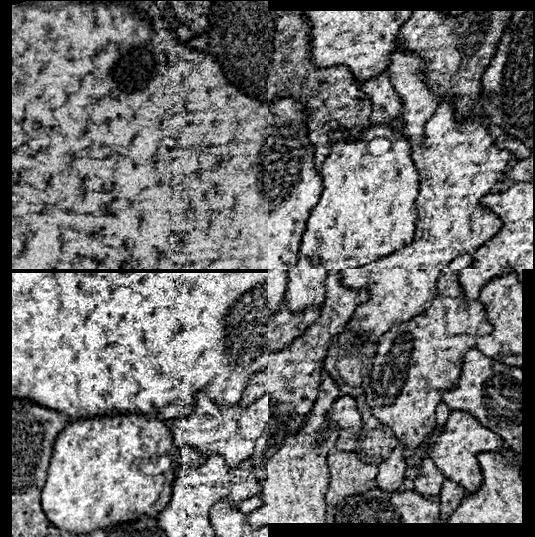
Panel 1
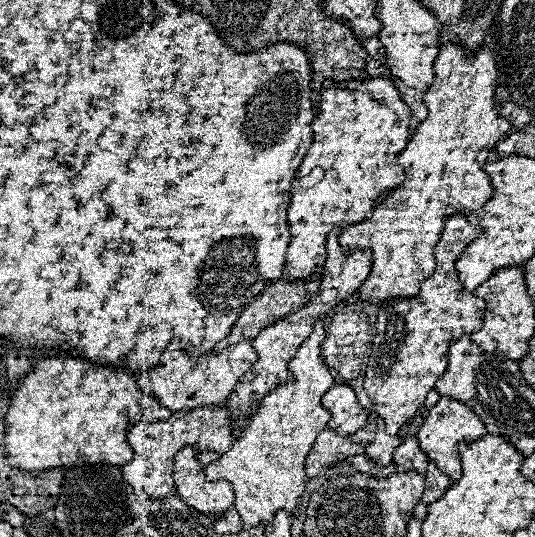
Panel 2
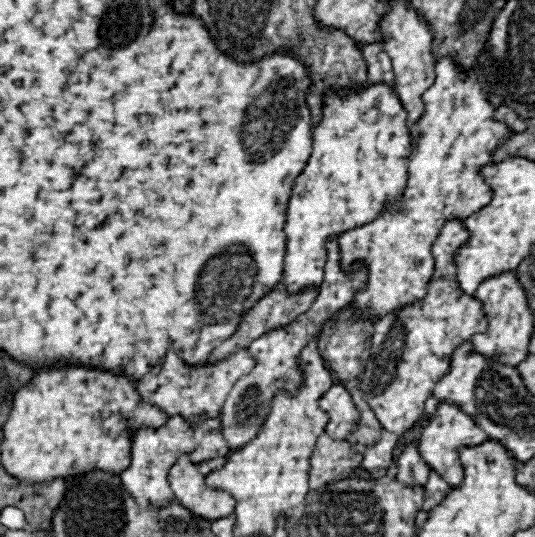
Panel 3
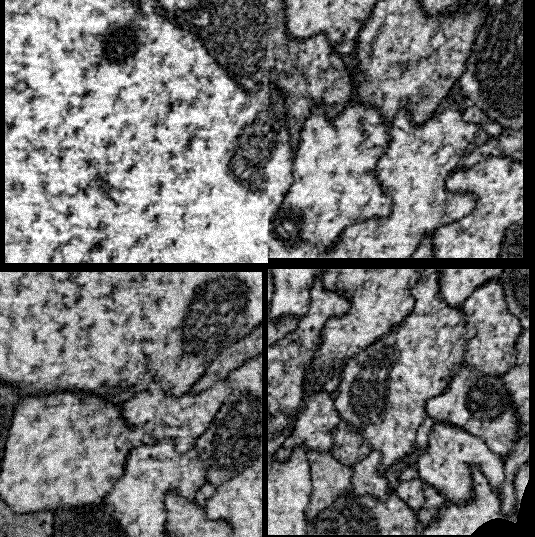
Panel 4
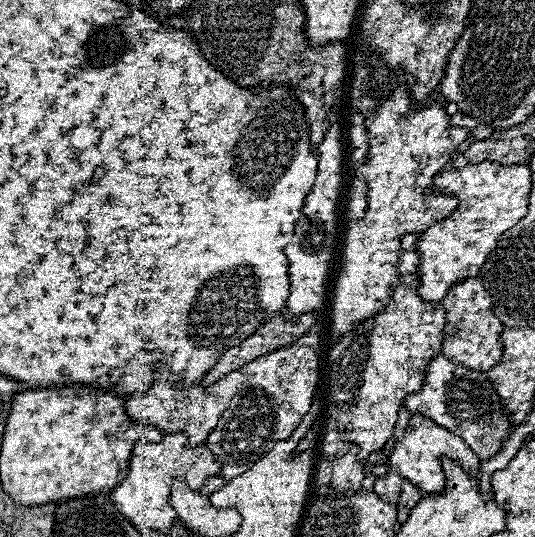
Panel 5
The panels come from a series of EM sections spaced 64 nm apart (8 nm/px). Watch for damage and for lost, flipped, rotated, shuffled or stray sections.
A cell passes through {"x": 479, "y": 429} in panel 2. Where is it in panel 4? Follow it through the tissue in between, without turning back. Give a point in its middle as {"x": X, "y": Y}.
{"x": 448, "y": 465}

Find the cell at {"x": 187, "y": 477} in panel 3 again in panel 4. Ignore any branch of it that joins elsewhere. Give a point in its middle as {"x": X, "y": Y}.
{"x": 187, "y": 522}

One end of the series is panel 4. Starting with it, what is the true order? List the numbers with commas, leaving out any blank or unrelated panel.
4, 5, 1, 3, 2

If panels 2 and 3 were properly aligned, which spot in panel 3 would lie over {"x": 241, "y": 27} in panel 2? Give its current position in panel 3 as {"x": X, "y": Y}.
{"x": 241, "y": 27}

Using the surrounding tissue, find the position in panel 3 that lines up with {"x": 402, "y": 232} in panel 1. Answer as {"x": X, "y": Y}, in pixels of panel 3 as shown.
{"x": 391, "y": 203}

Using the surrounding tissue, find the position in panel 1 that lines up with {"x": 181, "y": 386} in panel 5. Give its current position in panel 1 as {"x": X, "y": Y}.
{"x": 218, "y": 416}

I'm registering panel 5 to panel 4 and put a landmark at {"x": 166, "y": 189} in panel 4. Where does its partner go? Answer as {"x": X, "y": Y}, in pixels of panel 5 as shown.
{"x": 159, "y": 198}

